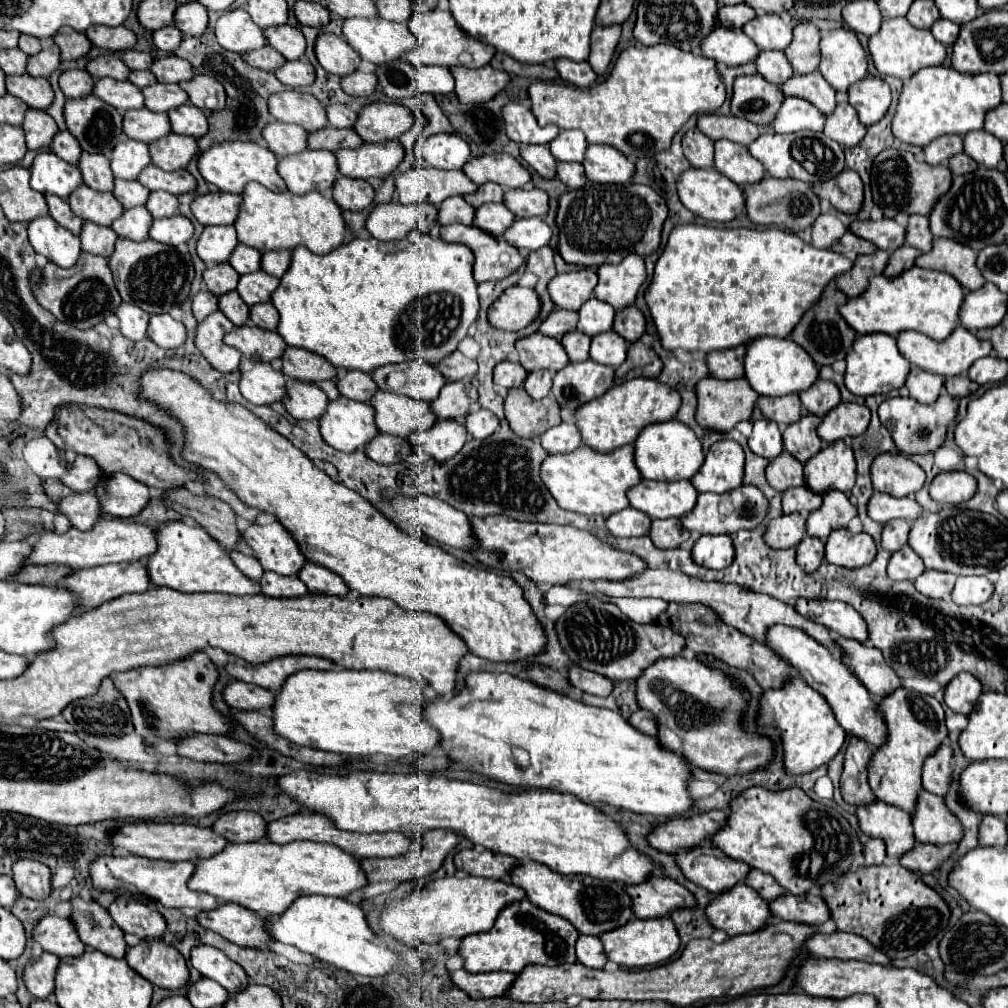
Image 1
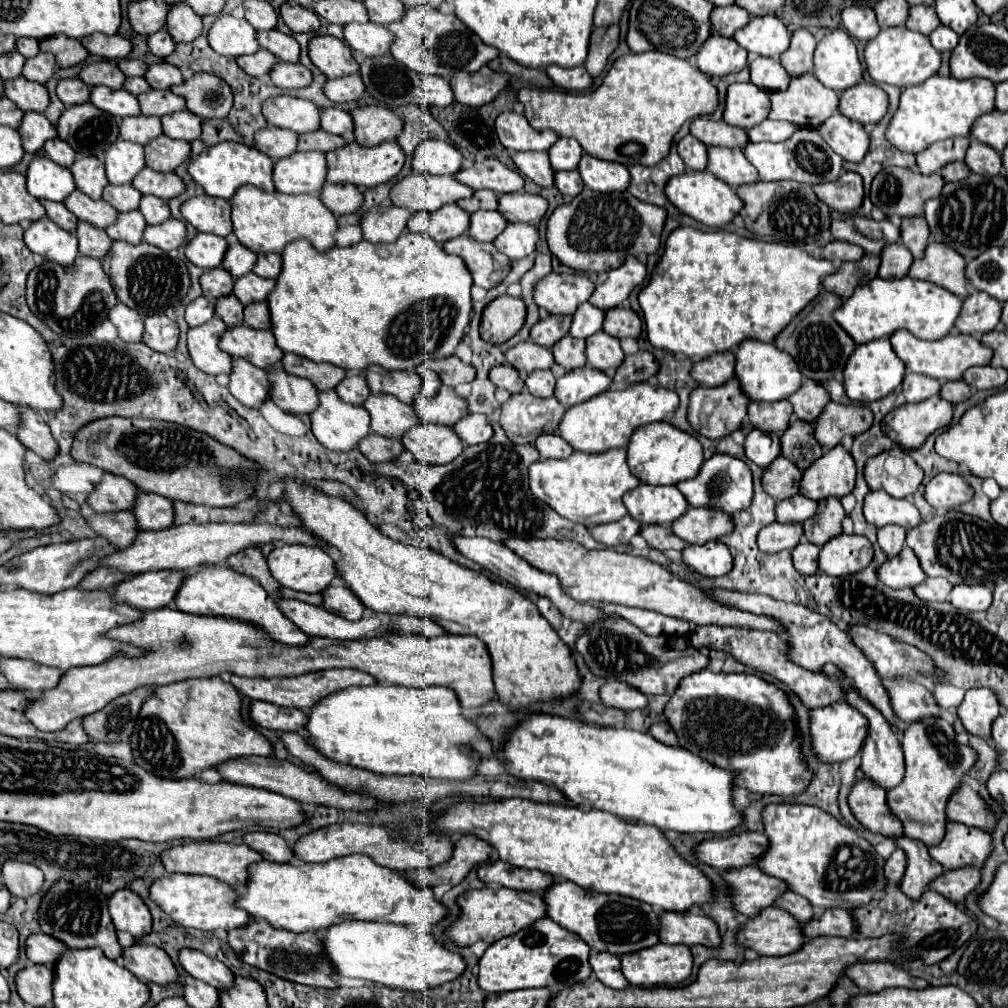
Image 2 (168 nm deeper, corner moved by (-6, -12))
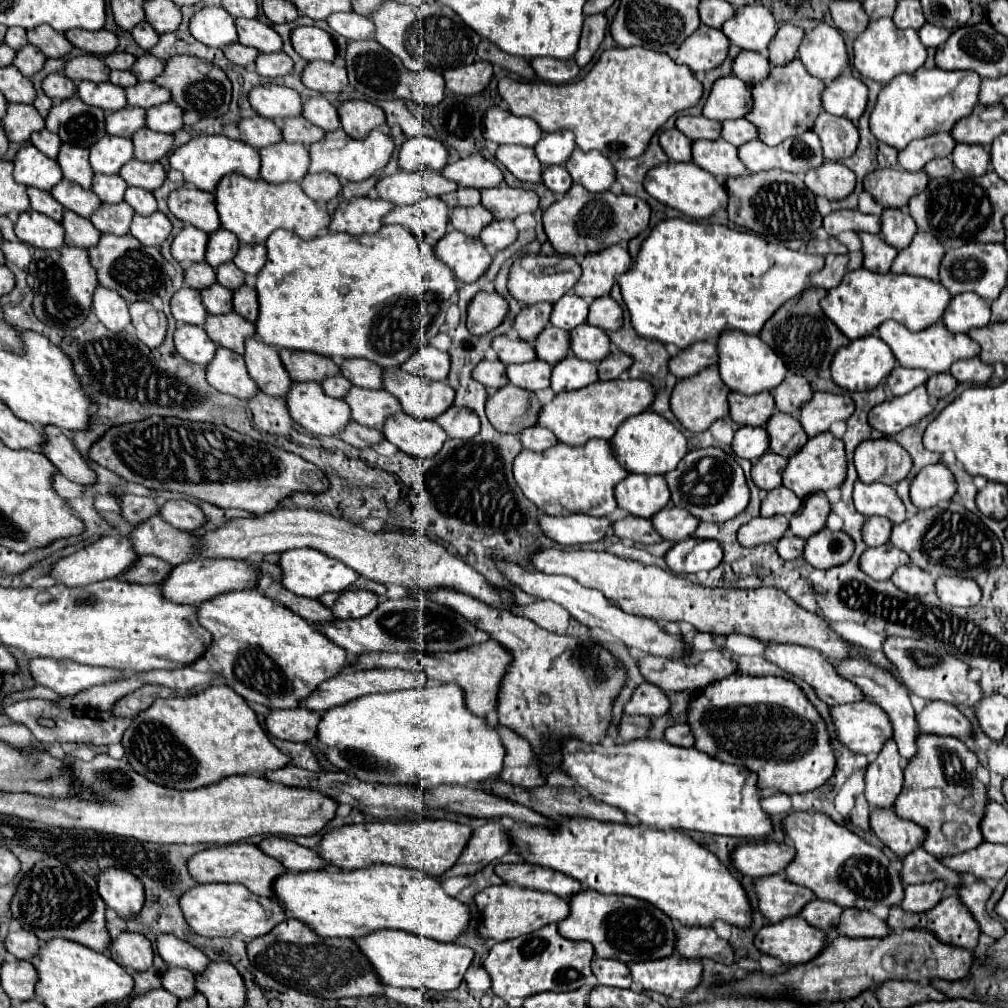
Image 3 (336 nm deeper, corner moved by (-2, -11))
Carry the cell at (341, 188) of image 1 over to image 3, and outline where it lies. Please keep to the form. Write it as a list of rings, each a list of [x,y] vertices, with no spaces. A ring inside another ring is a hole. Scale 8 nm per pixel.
[[[309,173],[301,181],[301,187],[319,205],[325,205],[331,199],[339,197],[341,195],[341,189],[343,189],[341,181],[335,175],[329,175],[329,173],[315,173],[315,175]]]

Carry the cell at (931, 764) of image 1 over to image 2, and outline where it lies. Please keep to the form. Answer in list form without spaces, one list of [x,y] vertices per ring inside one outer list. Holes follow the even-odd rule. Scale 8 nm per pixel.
[[[961,784],[957,792],[949,798],[947,816],[953,822],[961,822],[961,824],[979,828],[983,832],[993,832],[999,820],[999,816],[991,812],[985,800],[967,784]]]

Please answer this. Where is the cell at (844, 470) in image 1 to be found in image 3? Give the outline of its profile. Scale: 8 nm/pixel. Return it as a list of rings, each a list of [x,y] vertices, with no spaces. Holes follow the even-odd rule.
[[[827,431],[827,433],[811,437],[809,443],[795,455],[795,459],[789,461],[783,475],[783,485],[791,489],[795,495],[799,495],[799,499],[805,499],[811,493],[841,487],[841,483],[845,481],[845,475],[847,475],[847,459],[845,459],[843,441],[833,437]]]

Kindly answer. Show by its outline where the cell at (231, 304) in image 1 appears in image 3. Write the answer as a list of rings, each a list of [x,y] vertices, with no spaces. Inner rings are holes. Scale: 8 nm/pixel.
[[[219,283],[201,291],[201,297],[203,297],[203,305],[205,305],[207,313],[211,313],[211,315],[225,315],[225,313],[233,311],[233,293],[229,289],[221,287]]]

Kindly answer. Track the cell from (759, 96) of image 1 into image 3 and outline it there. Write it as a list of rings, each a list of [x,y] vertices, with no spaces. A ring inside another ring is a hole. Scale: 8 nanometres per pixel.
[[[735,75],[717,79],[703,107],[703,115],[713,121],[741,119],[753,109],[751,89]]]

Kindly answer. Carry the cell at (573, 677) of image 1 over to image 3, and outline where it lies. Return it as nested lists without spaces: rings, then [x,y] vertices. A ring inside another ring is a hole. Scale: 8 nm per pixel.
[[[641,683],[631,699],[625,703],[623,711],[627,715],[647,715],[647,717],[661,717],[669,709],[669,699],[665,693],[661,693],[659,687],[651,683]]]

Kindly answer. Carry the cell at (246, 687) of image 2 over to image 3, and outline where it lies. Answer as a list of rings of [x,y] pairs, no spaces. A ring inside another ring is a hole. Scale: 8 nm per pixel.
[[[371,669],[371,671],[349,671],[349,673],[337,673],[335,677],[323,681],[307,699],[301,699],[301,707],[323,713],[329,707],[337,707],[341,703],[347,703],[351,699],[357,699],[367,693],[389,693],[397,689],[413,689],[423,687],[427,683],[425,673],[403,673],[399,669]]]

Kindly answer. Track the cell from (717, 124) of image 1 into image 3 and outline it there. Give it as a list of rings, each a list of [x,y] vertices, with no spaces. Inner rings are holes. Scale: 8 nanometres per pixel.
[[[681,115],[677,119],[677,127],[681,133],[685,133],[691,141],[697,139],[719,139],[721,137],[721,123],[709,121],[707,117],[691,117],[691,115]]]

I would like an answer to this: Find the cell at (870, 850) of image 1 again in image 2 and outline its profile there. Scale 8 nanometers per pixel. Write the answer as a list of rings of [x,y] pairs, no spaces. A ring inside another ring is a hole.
[[[897,848],[893,852],[893,856],[887,860],[885,864],[885,876],[889,882],[901,882],[901,876],[905,874],[905,864],[907,864],[907,856],[901,848]]]

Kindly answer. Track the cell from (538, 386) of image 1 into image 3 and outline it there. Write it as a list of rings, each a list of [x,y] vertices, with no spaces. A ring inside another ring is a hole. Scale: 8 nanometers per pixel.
[[[535,359],[535,361],[523,363],[523,365],[509,365],[507,377],[509,377],[509,383],[537,393],[537,391],[549,387],[551,367],[545,361]]]

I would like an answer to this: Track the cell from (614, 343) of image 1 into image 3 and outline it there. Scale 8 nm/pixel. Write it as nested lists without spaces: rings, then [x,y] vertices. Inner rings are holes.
[[[589,323],[573,329],[571,333],[571,349],[583,361],[599,363],[609,355],[609,345],[609,335],[603,329],[593,327]]]

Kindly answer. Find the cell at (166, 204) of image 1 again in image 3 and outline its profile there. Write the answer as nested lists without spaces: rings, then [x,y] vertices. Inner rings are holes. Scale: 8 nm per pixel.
[[[129,187],[125,191],[125,203],[129,203],[133,207],[135,213],[139,215],[153,215],[157,211],[157,199],[153,193],[139,189],[139,187]]]

